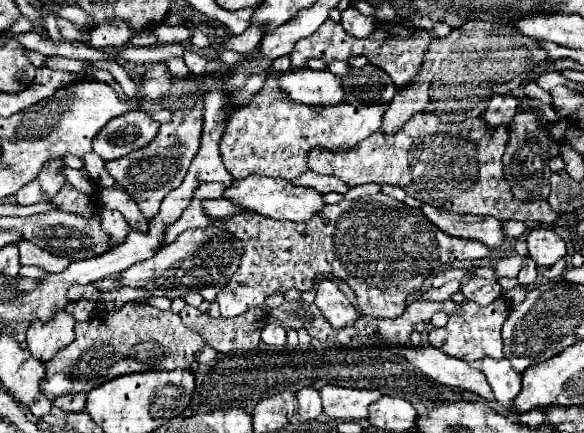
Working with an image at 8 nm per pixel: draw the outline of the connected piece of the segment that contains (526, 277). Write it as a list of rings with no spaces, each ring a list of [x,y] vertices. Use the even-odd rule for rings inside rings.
[[[528,260],[526,264],[524,264],[524,268],[520,270],[520,274],[518,274],[518,282],[522,284],[522,286],[526,286],[526,288],[532,288],[534,286],[534,282],[536,282],[536,264],[532,262],[532,260]]]

